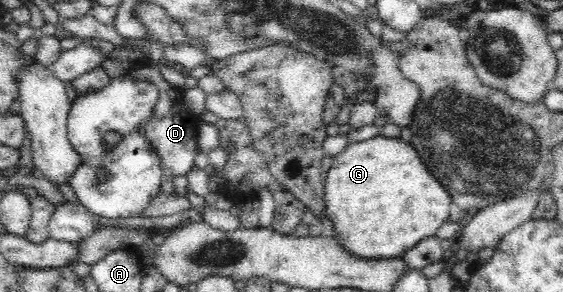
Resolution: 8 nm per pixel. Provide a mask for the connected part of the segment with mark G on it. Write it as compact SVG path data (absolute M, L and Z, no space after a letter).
M378 135L364 142L350 143L340 154L333 156L330 163L324 180L324 211L327 219L332 221L340 245L363 260L400 258L416 244L436 235L454 209L450 193L428 172L410 142L406 143L400 137Z

